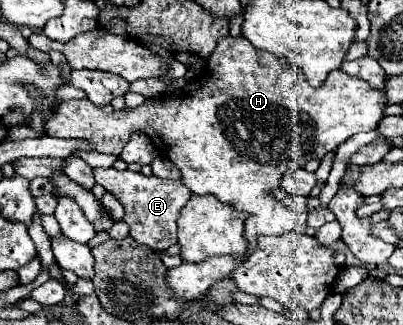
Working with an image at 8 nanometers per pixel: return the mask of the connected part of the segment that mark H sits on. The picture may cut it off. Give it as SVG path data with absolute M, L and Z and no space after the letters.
M227 35L227 37L223 37L223 41L219 41L219 45L215 47L215 53L211 53L211 57L207 59L205 73L203 73L197 81L187 83L183 89L177 89L177 91L173 91L173 93L161 95L161 97L157 97L157 99L147 99L141 107L135 107L135 109L121 109L121 111L115 111L111 105L91 105L91 101L87 101L87 99L65 101L63 105L57 107L57 113L49 119L49 123L45 123L45 129L49 129L49 135L51 135L51 137L91 141L91 143L95 145L95 151L107 153L107 155L115 155L115 157L121 155L125 143L131 139L133 133L137 133L137 131L139 131L139 133L145 133L145 135L153 141L153 145L159 149L159 153L161 153L163 157L171 159L171 161L179 167L179 171L183 173L183 185L185 185L191 193L195 193L195 195L211 193L211 195L215 195L219 201L225 201L225 203L233 205L237 211L247 211L247 213L251 215L251 217L247 219L247 225L245 225L245 231L243 231L243 233L245 233L243 237L245 237L245 241L247 241L247 253L245 253L243 259L237 259L237 257L228 255L214 256L209 257L207 261L201 261L201 263L181 263L179 267L169 269L169 273L167 273L167 283L169 283L169 287L175 291L177 297L181 297L181 299L185 299L185 301L191 301L191 299L201 297L203 293L207 293L215 281L221 281L223 277L229 277L231 271L235 271L235 267L241 265L241 263L247 259L247 255L251 255L251 253L255 251L255 245L257 245L257 237L259 237L259 235L283 235L283 233L291 233L291 231L303 231L303 229L305 229L305 223L301 221L301 217L299 217L297 213L293 213L291 209L285 209L285 205L281 205L281 203L275 201L275 199L261 199L261 197L265 197L267 191L279 187L279 179L281 179L281 175L283 175L285 171L291 171L291 169L297 169L297 167L305 167L311 159L323 159L325 153L335 151L343 141L347 141L351 135L355 135L355 133L359 133L359 131L373 131L373 129L377 129L377 127L379 127L379 121L385 117L385 107L387 107L387 97L383 97L383 91L373 89L369 83L365 83L365 81L361 81L361 79L357 79L357 77L351 77L351 75L347 75L347 73L343 73L343 71L331 71L329 77L325 79L325 85L315 89L315 87L311 87L311 85L307 83L303 71L301 71L299 67L293 67L293 65L289 65L287 61L283 61L283 57L275 57L273 53L255 49L251 43L245 41L243 35L241 35L241 37L231 37L231 35Z

